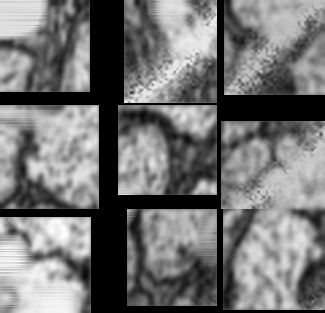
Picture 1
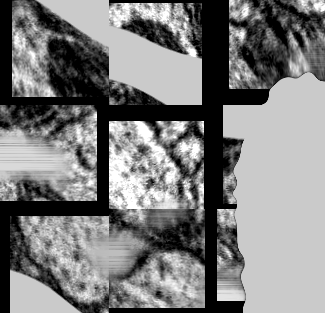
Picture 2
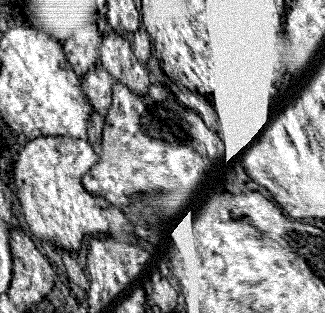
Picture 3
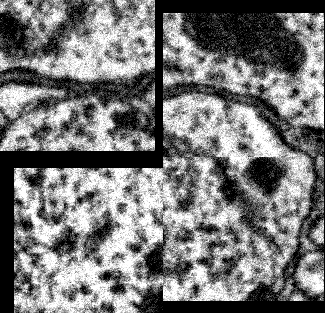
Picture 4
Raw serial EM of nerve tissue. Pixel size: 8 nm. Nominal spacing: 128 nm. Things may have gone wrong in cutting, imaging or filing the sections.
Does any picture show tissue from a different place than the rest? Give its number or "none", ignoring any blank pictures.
4

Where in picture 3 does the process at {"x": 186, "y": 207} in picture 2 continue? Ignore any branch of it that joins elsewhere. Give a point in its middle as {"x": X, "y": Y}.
{"x": 94, "y": 137}

